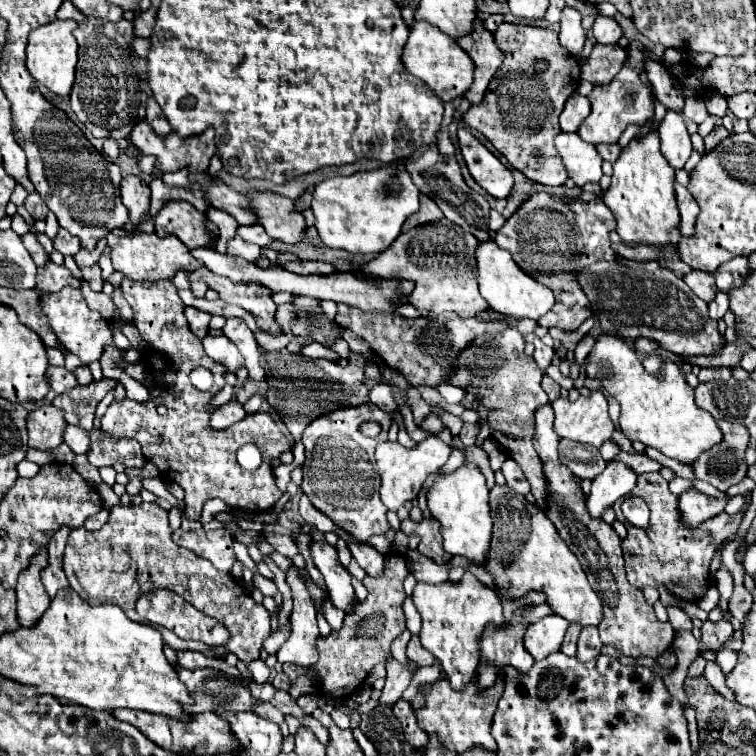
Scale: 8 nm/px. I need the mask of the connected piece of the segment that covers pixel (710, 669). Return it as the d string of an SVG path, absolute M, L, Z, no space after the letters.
M707 662L707 666L705 666L705 678L709 680L709 684L711 684L719 694L723 694L727 700L733 700L733 692L725 686L725 676L723 676L723 672L721 672L719 662Z

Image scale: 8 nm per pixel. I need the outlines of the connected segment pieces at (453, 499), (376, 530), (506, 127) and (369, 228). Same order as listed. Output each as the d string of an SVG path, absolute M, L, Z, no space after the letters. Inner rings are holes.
M463 464L457 472L449 476L437 476L427 492L427 506L431 516L441 524L443 548L449 554L459 554L469 558L473 564L487 568L489 544L491 544L491 512L489 512L489 490L485 478L475 464Z
M359 404L321 414L303 432L303 492L317 510L321 510L339 528L351 532L357 540L363 542L375 534L385 534L391 528L387 522L387 508L379 496L381 476L377 476L377 466L373 464L375 446L387 440L389 424L391 416L385 416L385 412L381 412L381 408L375 404ZM365 422L381 424L379 436L363 436L361 424Z
M503 22L495 30L495 42L507 58L489 82L481 104L471 104L463 114L463 124L481 132L509 160L509 164L521 170L529 180L547 186L561 186L567 180L567 170L553 140L561 132L559 114L567 98L579 86L579 64L567 48L559 44L557 32L549 28ZM535 58L549 62L549 68L543 74L531 72L531 62ZM533 150L543 152L543 164L533 160Z
M379 168L367 172L355 172L351 176L335 176L323 180L313 190L311 210L315 214L315 228L319 238L329 248L343 248L351 254L379 254L391 246L391 242L401 234L403 222L415 214L419 208L419 190L413 184L405 168Z

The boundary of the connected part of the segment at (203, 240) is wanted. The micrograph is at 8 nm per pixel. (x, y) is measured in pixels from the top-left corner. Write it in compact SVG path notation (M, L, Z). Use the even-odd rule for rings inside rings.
M169 200L155 216L159 236L175 234L189 250L215 248L217 240L207 230L207 216L183 200Z

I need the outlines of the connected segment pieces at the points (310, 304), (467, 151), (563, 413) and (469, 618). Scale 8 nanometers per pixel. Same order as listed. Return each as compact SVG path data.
M295 296L295 306L299 312L299 322L293 326L293 334L311 336L315 342L323 346L329 344L329 340L325 338L333 340L339 336L339 326L323 316L319 308L319 300L309 296Z
M459 130L459 148L463 152L465 164L471 176L481 188L485 188L495 198L507 198L513 188L513 176L507 166L503 166L469 130Z
M603 392L579 396L575 402L561 396L551 406L555 410L555 432L559 438L593 444L595 448L611 440L615 424L609 418L609 402Z
M467 572L467 576L463 576L459 582L417 582L413 590L413 602L423 620L419 632L421 644L439 660L451 686L455 690L465 688L465 684L473 678L477 670L477 648L481 648L481 636L485 626L491 622L497 626L505 622L499 596Z

